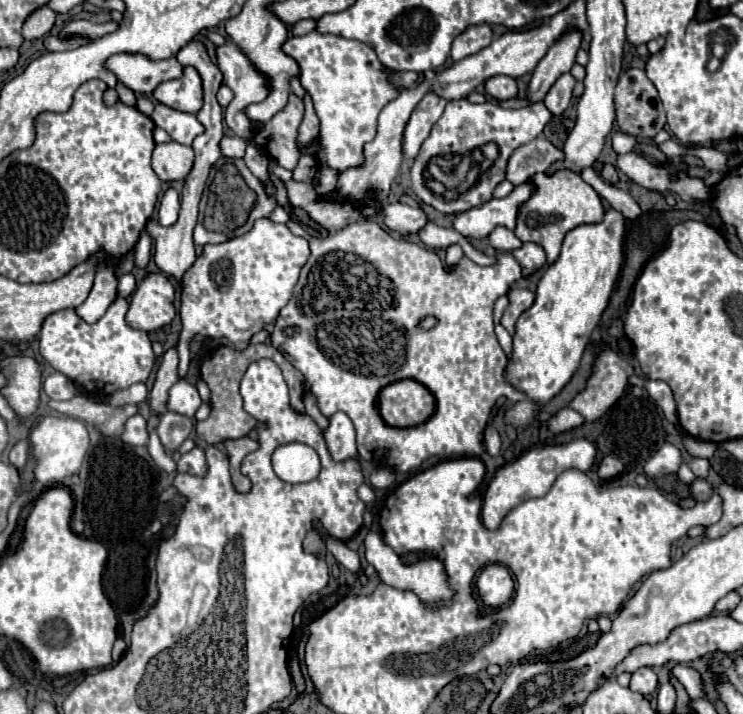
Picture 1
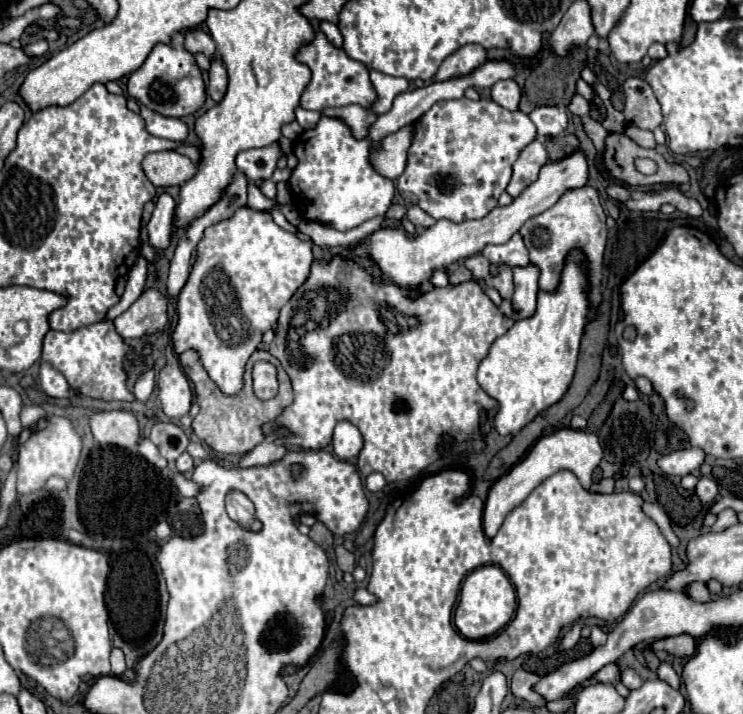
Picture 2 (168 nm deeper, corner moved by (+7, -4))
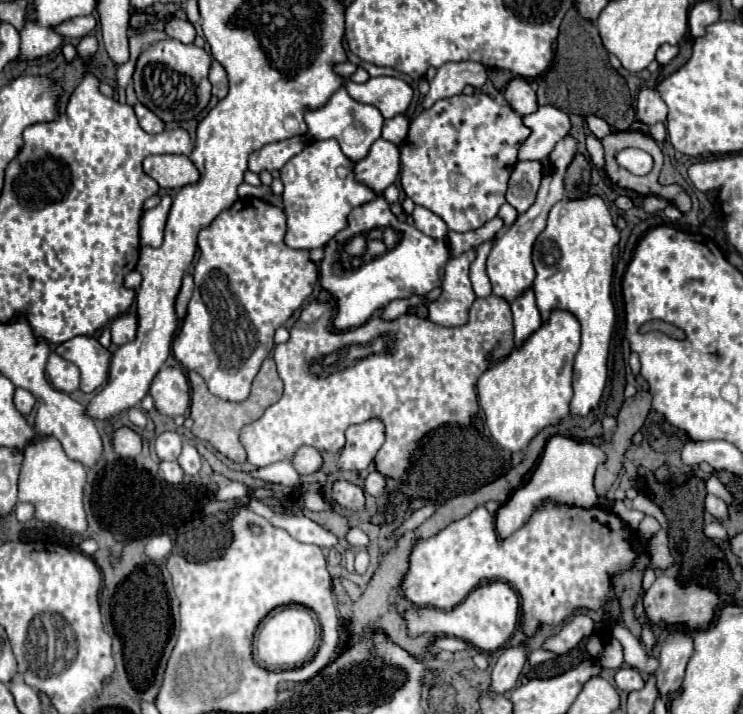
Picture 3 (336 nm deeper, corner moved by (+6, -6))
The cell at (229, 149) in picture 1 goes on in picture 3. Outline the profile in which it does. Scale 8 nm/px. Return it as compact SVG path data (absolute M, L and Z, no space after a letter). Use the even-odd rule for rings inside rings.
M290 137L284 141L264 145L262 149L258 149L250 155L248 169L254 173L260 173L264 169L276 171L276 169L284 167L284 163L288 163L294 155L298 155L306 147L306 143L308 143L306 137Z

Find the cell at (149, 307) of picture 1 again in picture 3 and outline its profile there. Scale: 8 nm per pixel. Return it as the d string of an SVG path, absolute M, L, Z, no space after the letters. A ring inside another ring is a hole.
M120 315L110 323L110 333L112 333L112 343L114 345L124 345L130 343L136 337L136 327L138 319L136 315Z

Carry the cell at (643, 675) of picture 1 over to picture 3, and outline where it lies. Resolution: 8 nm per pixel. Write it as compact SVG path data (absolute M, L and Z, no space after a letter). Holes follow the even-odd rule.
M620 667L616 671L616 685L618 689L630 693L630 691L638 691L644 687L644 679L640 675L638 669L632 669L632 667Z

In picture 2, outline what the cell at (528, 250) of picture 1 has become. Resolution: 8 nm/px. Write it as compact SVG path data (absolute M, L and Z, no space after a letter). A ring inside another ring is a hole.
M529 263L525 267L515 267L513 269L513 279L515 279L515 295L513 295L513 319L519 317L529 317L535 311L535 301L537 301L537 281L539 281L539 269L537 265Z

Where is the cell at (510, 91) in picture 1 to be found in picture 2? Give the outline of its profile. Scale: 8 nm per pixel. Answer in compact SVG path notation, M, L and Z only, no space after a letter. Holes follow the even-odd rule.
M513 79L497 81L497 83L491 87L491 99L493 99L497 105L509 109L509 111L517 111L519 97L521 97L519 85L517 85Z

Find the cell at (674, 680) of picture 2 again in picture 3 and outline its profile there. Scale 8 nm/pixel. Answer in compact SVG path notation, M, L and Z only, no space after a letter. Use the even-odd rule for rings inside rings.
M616 623L612 627L612 637L618 639L622 643L622 651L624 651L624 661L628 667L634 667L638 671L644 673L652 673L658 669L658 661L654 657L648 657L642 643L620 623Z

